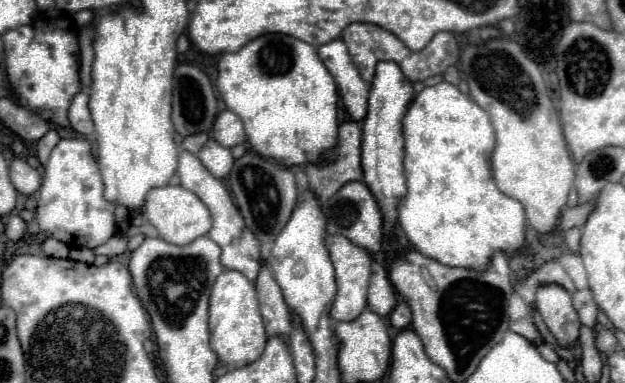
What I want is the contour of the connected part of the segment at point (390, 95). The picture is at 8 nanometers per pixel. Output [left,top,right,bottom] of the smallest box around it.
[362,61,414,233]

